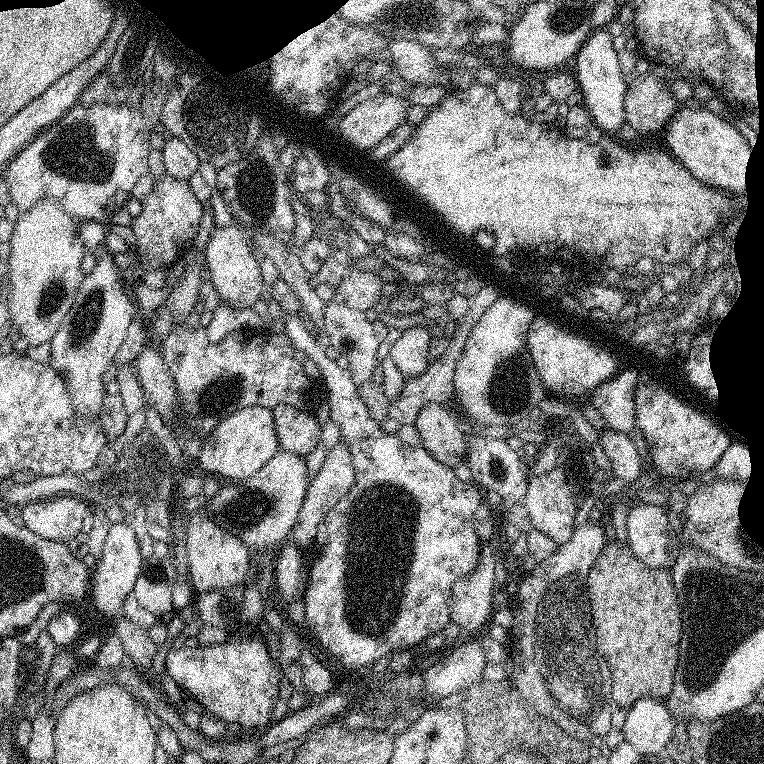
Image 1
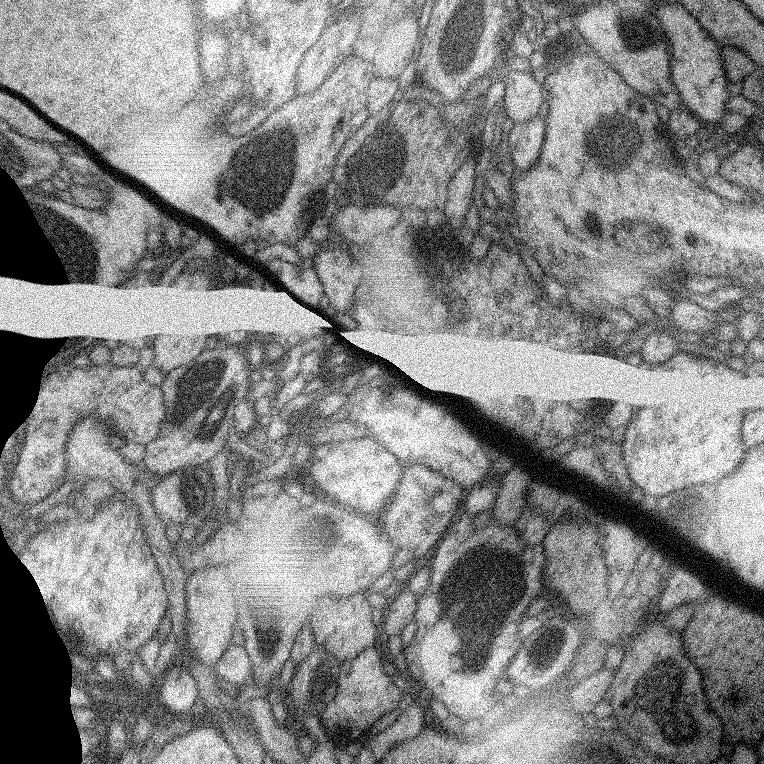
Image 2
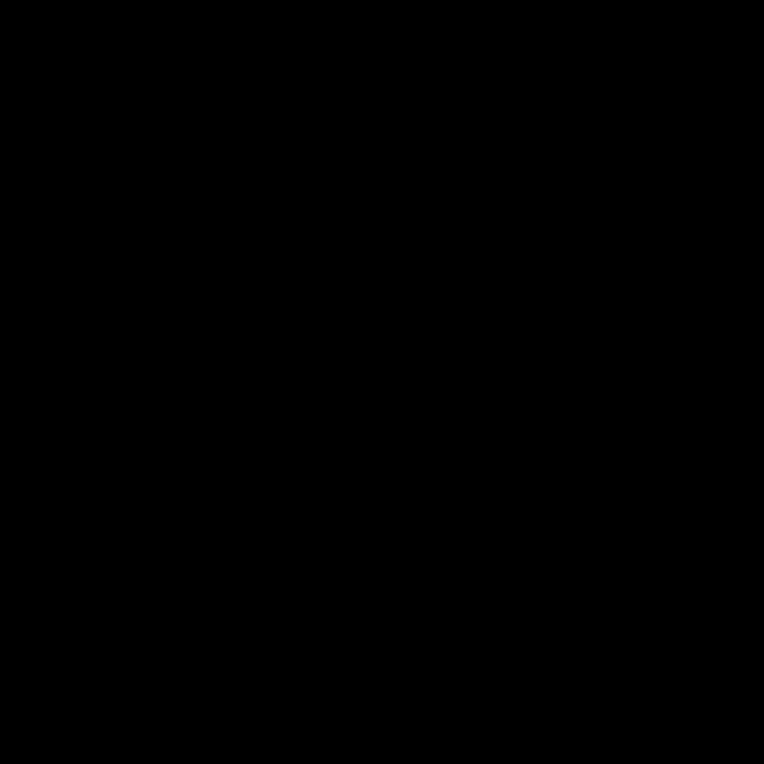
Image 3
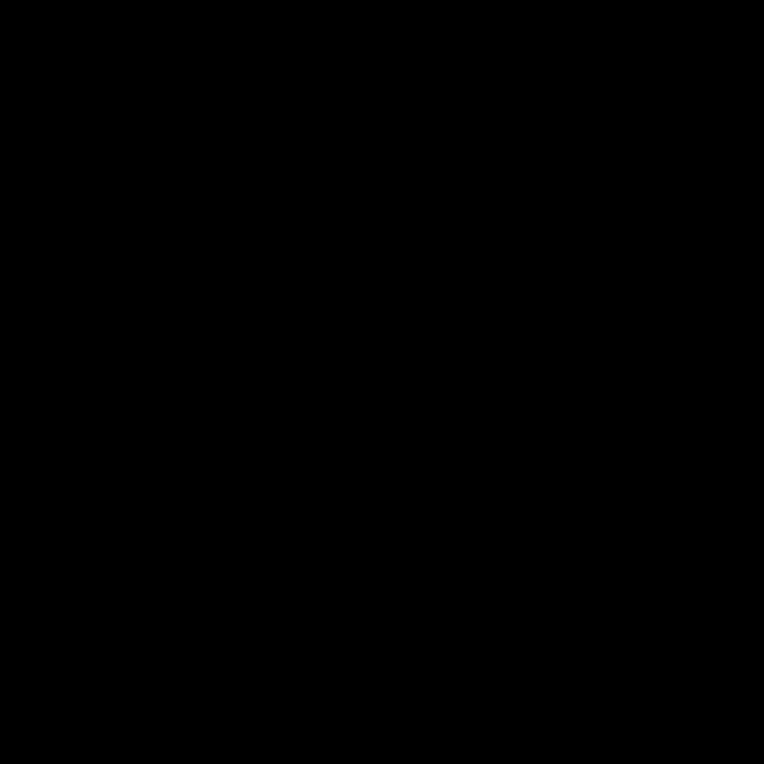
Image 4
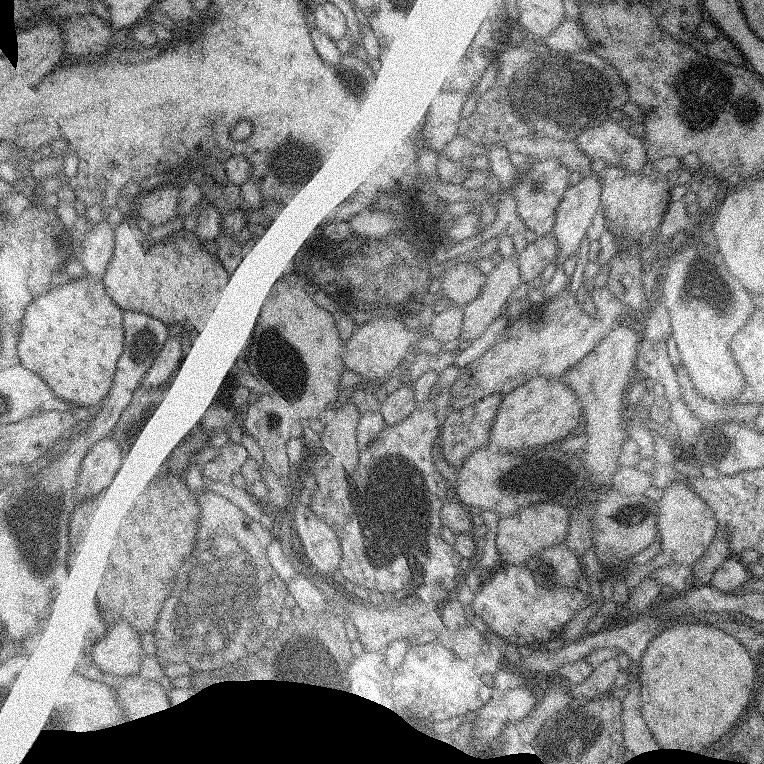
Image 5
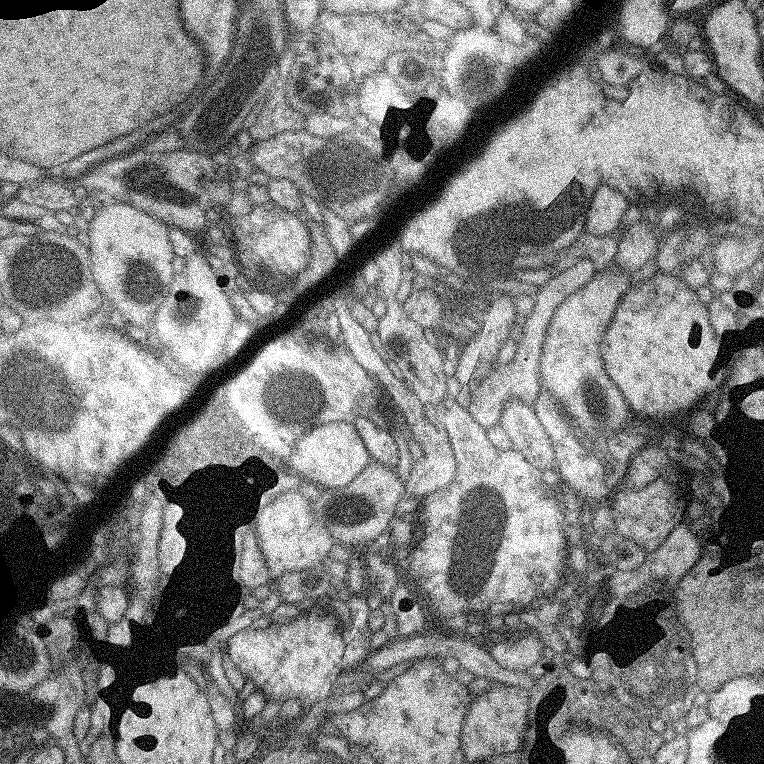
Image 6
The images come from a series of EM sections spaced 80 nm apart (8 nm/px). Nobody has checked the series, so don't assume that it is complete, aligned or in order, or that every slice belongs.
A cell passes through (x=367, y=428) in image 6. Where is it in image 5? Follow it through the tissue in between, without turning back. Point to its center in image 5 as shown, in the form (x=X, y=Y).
(x=464, y=431)

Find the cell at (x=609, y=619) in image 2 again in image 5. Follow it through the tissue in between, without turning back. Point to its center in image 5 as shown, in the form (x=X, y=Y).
(x=228, y=599)

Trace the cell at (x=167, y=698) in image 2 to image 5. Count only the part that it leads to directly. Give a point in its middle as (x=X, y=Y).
(x=730, y=577)

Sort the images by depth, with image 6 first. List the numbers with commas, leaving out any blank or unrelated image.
6, 1, 5, 2

